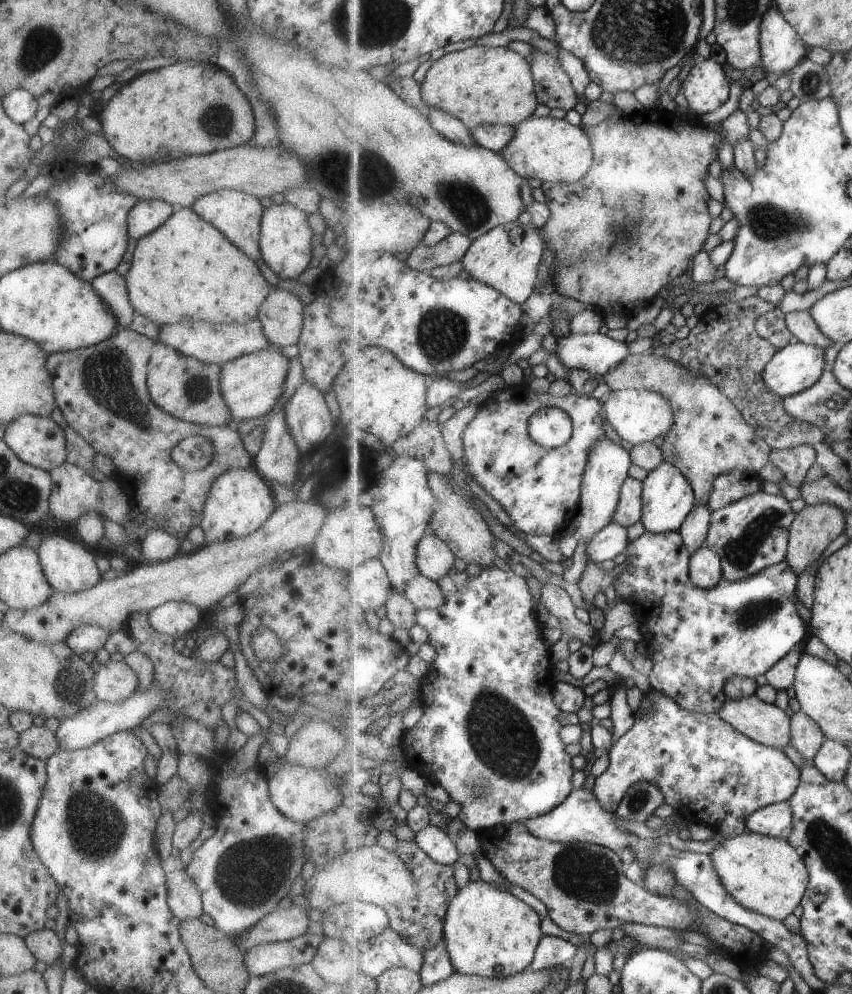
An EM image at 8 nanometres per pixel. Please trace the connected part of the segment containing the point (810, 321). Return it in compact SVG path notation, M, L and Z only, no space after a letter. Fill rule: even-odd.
M793 311L786 314L786 321L794 338L810 345L823 347L833 346L833 340L823 334L809 311Z

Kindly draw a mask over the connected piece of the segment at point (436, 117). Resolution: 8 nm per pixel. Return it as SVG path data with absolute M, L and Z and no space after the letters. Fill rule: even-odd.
M431 108L430 115L427 118L442 135L453 142L461 143L468 147L480 146L473 136L472 129L462 120L452 117L444 110Z

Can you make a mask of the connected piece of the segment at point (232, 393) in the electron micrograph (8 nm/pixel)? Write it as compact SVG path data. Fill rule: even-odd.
M267 345L264 349L241 355L220 365L220 391L230 412L230 422L227 424L233 430L241 420L251 420L267 415L281 396L287 364L289 359L281 349Z

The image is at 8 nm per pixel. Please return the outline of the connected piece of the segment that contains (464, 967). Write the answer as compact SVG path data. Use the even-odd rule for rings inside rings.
M481 880L470 881L451 901L444 924L444 939L453 968L464 975L489 978L505 978L527 970L545 936L541 930L542 918L531 906L515 898L507 889Z

